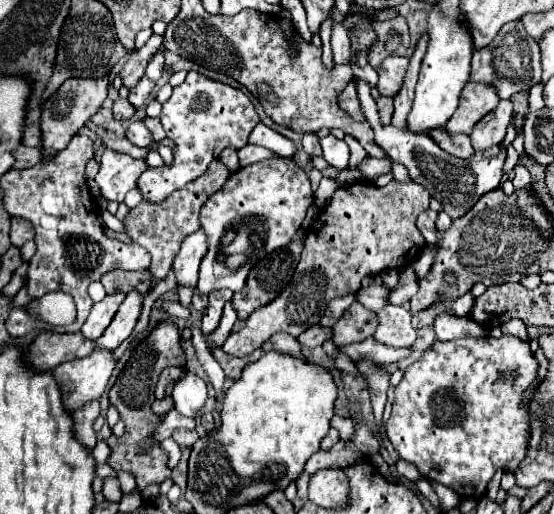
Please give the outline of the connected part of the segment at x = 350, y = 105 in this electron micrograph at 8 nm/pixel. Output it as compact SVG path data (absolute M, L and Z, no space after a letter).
M352 80L340 94L340 108L346 110L354 120L358 122L366 122L366 116L362 112L360 100L358 100L358 92L356 92L356 82Z

